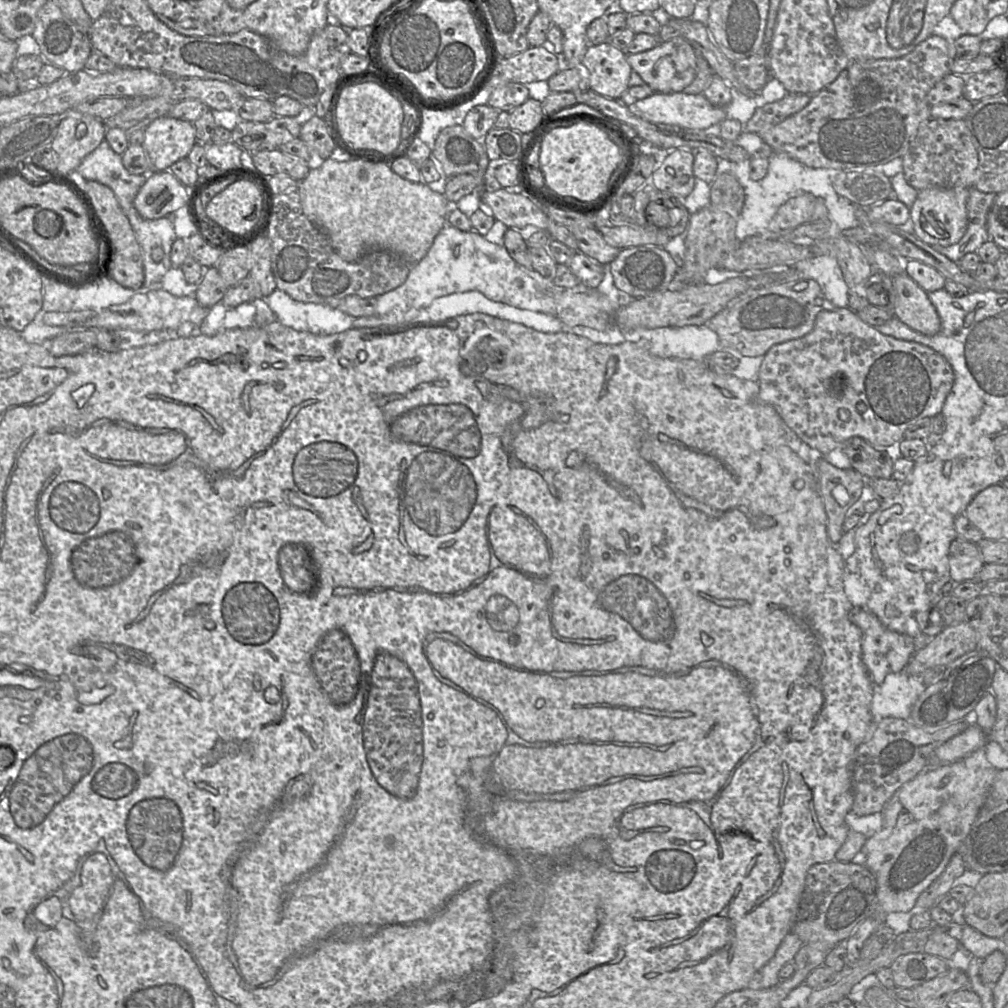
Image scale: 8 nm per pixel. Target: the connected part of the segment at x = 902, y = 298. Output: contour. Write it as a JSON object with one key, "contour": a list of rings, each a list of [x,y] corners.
{"contour":[[[905,271],[892,276],[892,282],[896,293],[893,315],[917,332],[936,335],[941,329],[941,320],[928,293]]]}

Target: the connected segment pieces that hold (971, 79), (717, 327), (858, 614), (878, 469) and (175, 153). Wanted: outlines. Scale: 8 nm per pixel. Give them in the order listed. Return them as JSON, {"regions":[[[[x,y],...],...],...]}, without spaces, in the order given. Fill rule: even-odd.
{"regions":[[[[995,67],[966,77],[963,97],[972,103],[982,99],[1000,95],[1005,86],[1005,73]]],[[[815,280],[791,281],[751,290],[737,297],[707,325],[718,335],[720,349],[743,357],[764,356],[772,346],[808,334],[814,327],[817,314],[834,308]]],[[[852,607],[850,621],[862,632],[862,660],[874,685],[879,685],[890,673],[903,671],[916,652],[912,638],[886,628],[866,608]]],[[[861,437],[849,438],[840,449],[850,460],[850,468],[858,471],[865,479],[892,477],[894,460],[886,450],[874,448]]],[[[163,115],[145,127],[141,145],[152,170],[164,171],[178,160],[187,158],[196,142],[192,122]]]]}

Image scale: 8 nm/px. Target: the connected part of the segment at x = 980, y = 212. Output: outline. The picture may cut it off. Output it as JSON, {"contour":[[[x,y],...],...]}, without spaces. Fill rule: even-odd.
{"contour":[[[974,187],[969,188],[969,198],[966,204],[968,226],[964,236],[958,243],[950,246],[930,246],[954,262],[959,262],[967,253],[976,252],[989,240],[987,214],[995,197],[995,193],[985,193]]]}

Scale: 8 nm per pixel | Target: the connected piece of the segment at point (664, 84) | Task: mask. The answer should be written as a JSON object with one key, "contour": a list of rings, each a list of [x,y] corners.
{"contour":[[[678,36],[666,42],[659,42],[653,49],[637,54],[627,54],[631,68],[650,86],[654,92],[683,92],[695,79],[697,73],[697,51],[685,38]]]}

